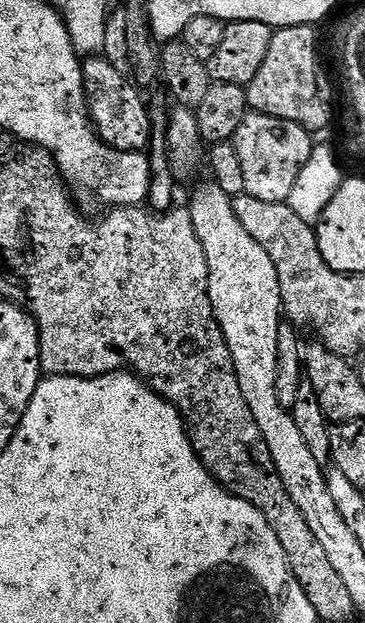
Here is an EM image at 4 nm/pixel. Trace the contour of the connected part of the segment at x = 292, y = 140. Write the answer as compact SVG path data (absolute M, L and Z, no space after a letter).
M256 112L246 114L243 124L239 124L239 132L235 139L239 164L243 168L245 193L255 196L259 200L271 200L272 202L284 202L289 199L291 188L295 188L295 180L299 180L299 172L303 168L303 164L307 164L315 145L314 139L309 138L312 138L310 131L291 120L279 120L275 116Z

